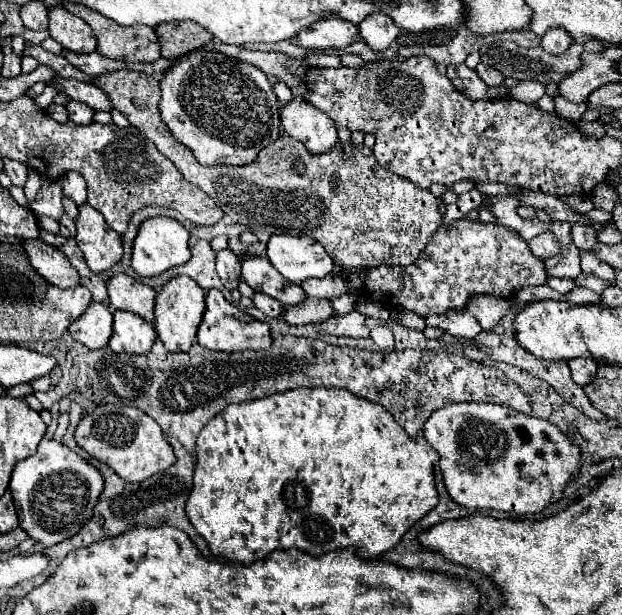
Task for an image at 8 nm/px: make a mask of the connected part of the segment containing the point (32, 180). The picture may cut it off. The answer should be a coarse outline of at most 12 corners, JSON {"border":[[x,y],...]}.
{"border":[[27,169],[23,191],[29,201],[35,201],[43,177]]}

